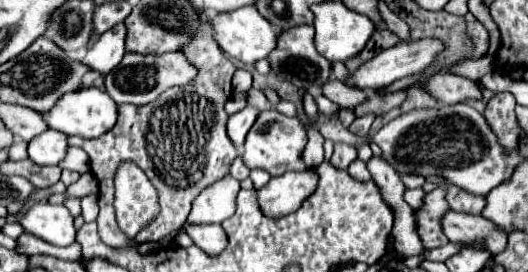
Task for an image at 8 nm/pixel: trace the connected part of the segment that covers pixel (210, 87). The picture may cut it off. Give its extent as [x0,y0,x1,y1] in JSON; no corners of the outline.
[69,25,239,247]

